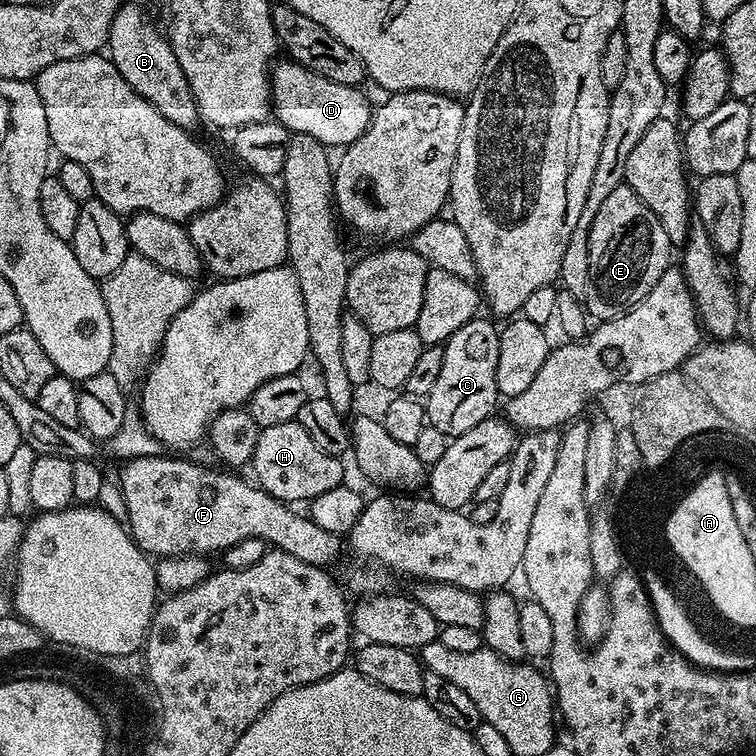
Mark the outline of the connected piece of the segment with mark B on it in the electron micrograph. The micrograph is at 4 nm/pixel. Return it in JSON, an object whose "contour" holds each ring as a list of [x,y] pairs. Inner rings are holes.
{"contour":[[[124,2],[117,13],[114,14],[113,24],[110,26],[109,38],[106,45],[107,55],[112,65],[122,74],[122,78],[130,85],[162,118],[174,122],[174,126],[187,130],[195,129],[195,124],[201,123],[200,111],[194,102],[194,94],[190,90],[190,84],[186,82],[186,74],[182,74],[182,66],[178,66],[178,58],[174,58],[174,50],[168,44],[168,37],[163,31],[160,32],[152,25],[147,14],[136,4]]]}

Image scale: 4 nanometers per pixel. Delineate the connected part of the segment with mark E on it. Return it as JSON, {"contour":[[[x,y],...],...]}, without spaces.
{"contour":[[[625,183],[602,202],[598,214],[594,214],[594,226],[590,226],[588,237],[592,289],[586,308],[597,321],[613,320],[642,302],[642,298],[654,290],[654,282],[658,282],[670,267],[668,255],[674,252],[674,245],[666,238],[662,222],[654,218],[654,210],[650,210],[650,206],[646,206],[646,202]]]}

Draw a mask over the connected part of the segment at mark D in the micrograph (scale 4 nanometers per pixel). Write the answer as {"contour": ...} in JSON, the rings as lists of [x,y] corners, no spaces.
{"contour":[[[291,59],[282,60],[271,69],[270,83],[272,110],[283,128],[297,136],[318,138],[318,142],[332,150],[343,149],[362,138],[372,121],[374,108],[371,103],[368,105],[368,100],[360,93],[359,87],[351,88],[342,86],[342,82],[330,82],[330,78],[322,78]]]}

